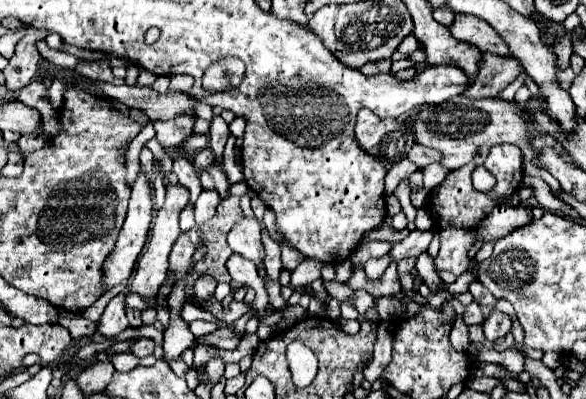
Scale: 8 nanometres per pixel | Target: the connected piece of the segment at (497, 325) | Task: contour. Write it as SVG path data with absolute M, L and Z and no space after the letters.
M491 311L491 315L487 317L487 321L483 323L483 333L489 341L495 341L499 337L505 337L511 331L511 317L507 313L501 311Z

